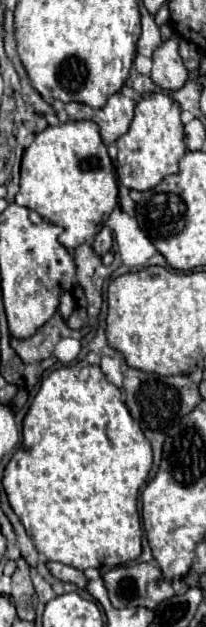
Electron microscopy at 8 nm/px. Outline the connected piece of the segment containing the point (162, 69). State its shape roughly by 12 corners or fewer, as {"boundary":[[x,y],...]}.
{"boundary":[[173,34],[153,54],[151,80],[179,90],[189,76]]}

